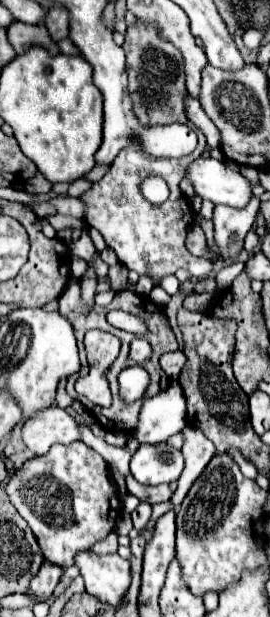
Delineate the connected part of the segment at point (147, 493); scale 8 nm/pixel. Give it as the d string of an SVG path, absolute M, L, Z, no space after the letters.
M127 474L127 492L137 496L141 502L149 502L149 504L157 504L157 502L165 502L171 498L171 490L167 484L161 486L143 486L139 484L131 474Z

